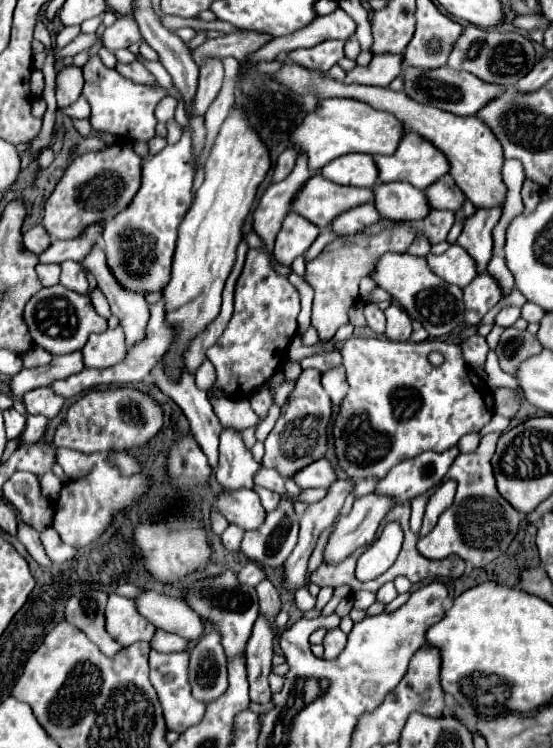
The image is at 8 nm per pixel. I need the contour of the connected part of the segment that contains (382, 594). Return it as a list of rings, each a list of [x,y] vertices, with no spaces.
[[[384,583],[380,589],[378,589],[378,601],[384,601],[384,603],[390,603],[396,595],[398,595],[398,591],[396,591],[396,587],[394,587],[394,583]]]

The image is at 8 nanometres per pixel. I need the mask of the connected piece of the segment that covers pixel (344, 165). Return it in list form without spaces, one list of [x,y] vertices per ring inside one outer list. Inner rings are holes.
[[[350,153],[334,159],[322,167],[322,175],[338,185],[356,185],[356,187],[374,187],[378,181],[378,167],[372,155],[368,153]]]

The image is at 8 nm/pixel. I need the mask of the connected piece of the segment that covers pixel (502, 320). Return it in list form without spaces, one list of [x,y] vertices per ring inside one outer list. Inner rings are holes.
[[[508,305],[508,307],[504,307],[504,309],[496,315],[496,325],[500,325],[500,327],[512,327],[518,317],[520,317],[520,307]]]

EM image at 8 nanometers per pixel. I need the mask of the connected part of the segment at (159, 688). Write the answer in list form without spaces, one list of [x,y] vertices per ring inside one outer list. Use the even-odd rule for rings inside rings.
[[[150,651],[150,681],[158,693],[158,701],[164,711],[164,721],[170,731],[184,731],[202,721],[206,703],[192,697],[192,687],[188,681],[188,653],[158,653]]]

